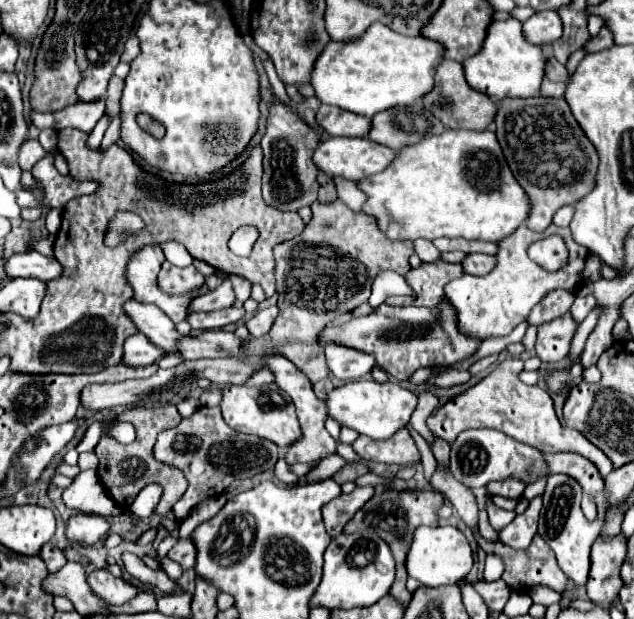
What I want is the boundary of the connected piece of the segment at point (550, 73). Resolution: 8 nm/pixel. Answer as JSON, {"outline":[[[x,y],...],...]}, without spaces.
{"outline":[[[548,57],[544,73],[546,73],[546,77],[548,77],[550,81],[568,81],[568,79],[570,79],[568,73],[566,73],[566,67],[564,67],[562,63],[558,63],[554,57]]]}

